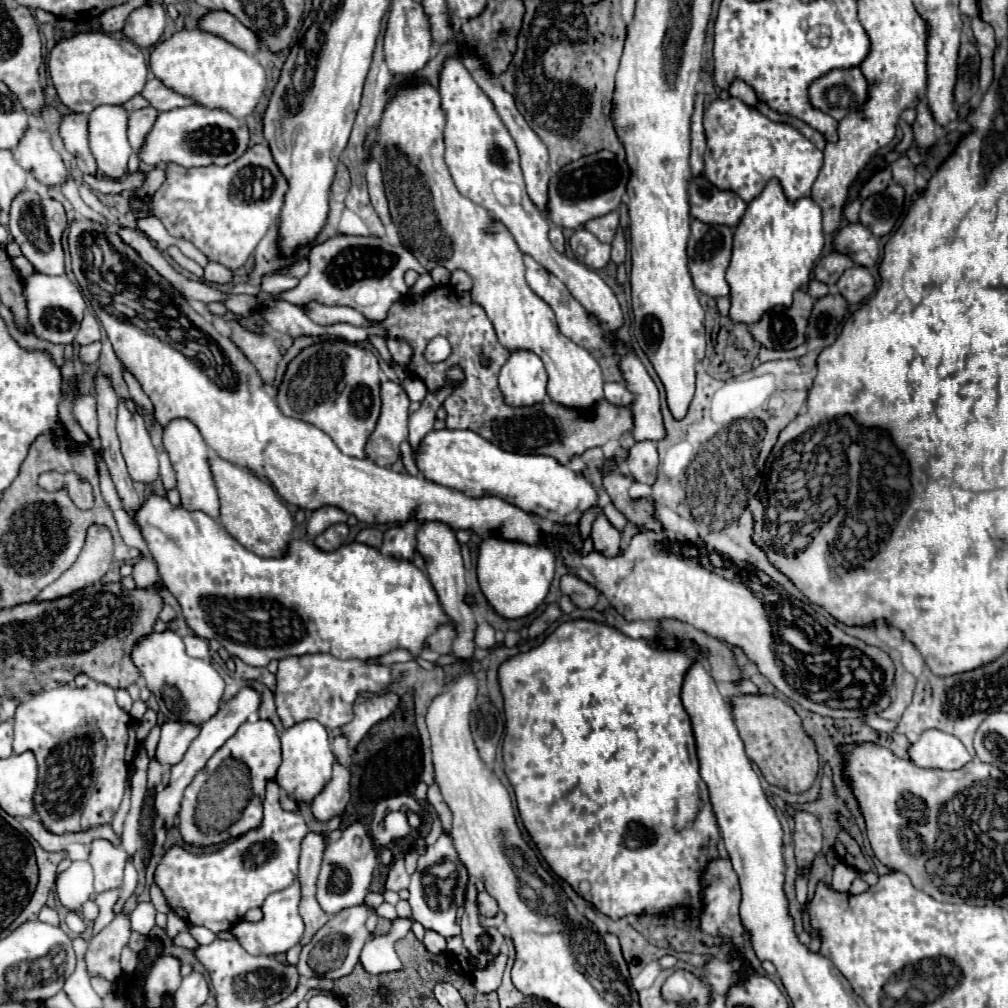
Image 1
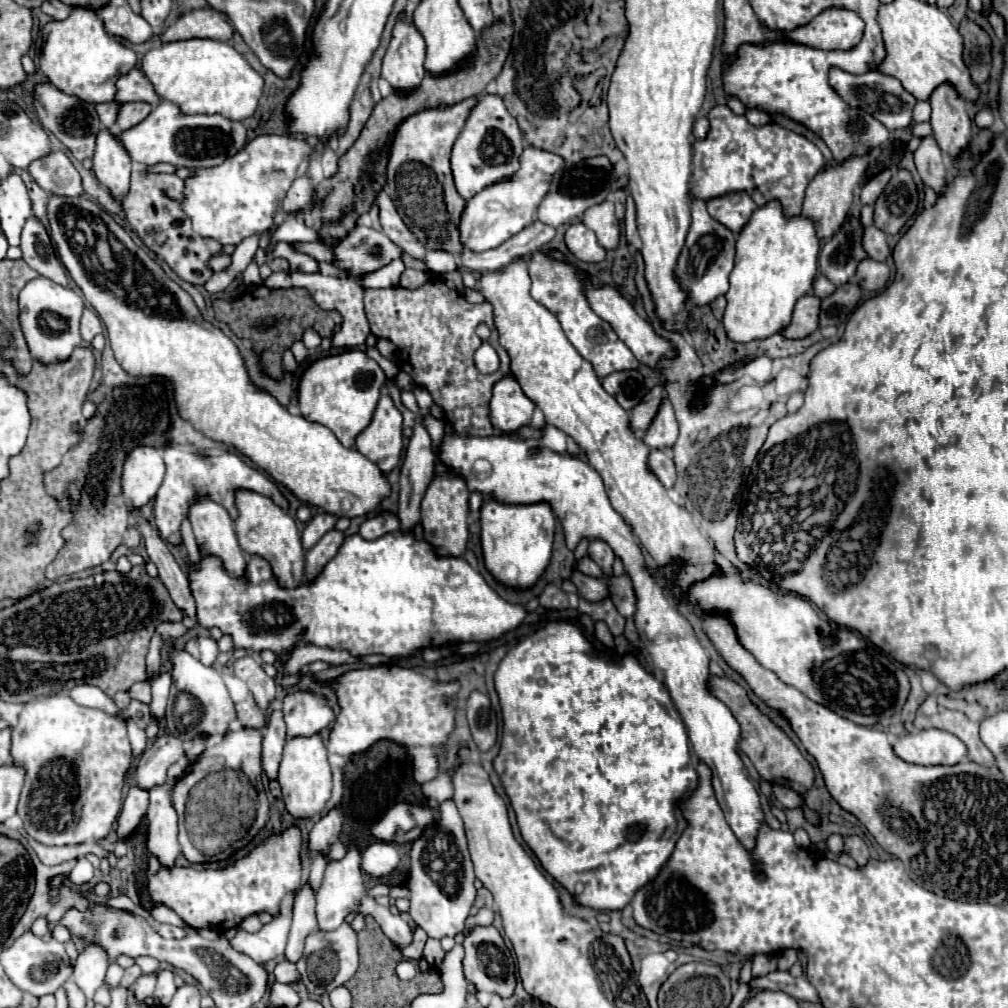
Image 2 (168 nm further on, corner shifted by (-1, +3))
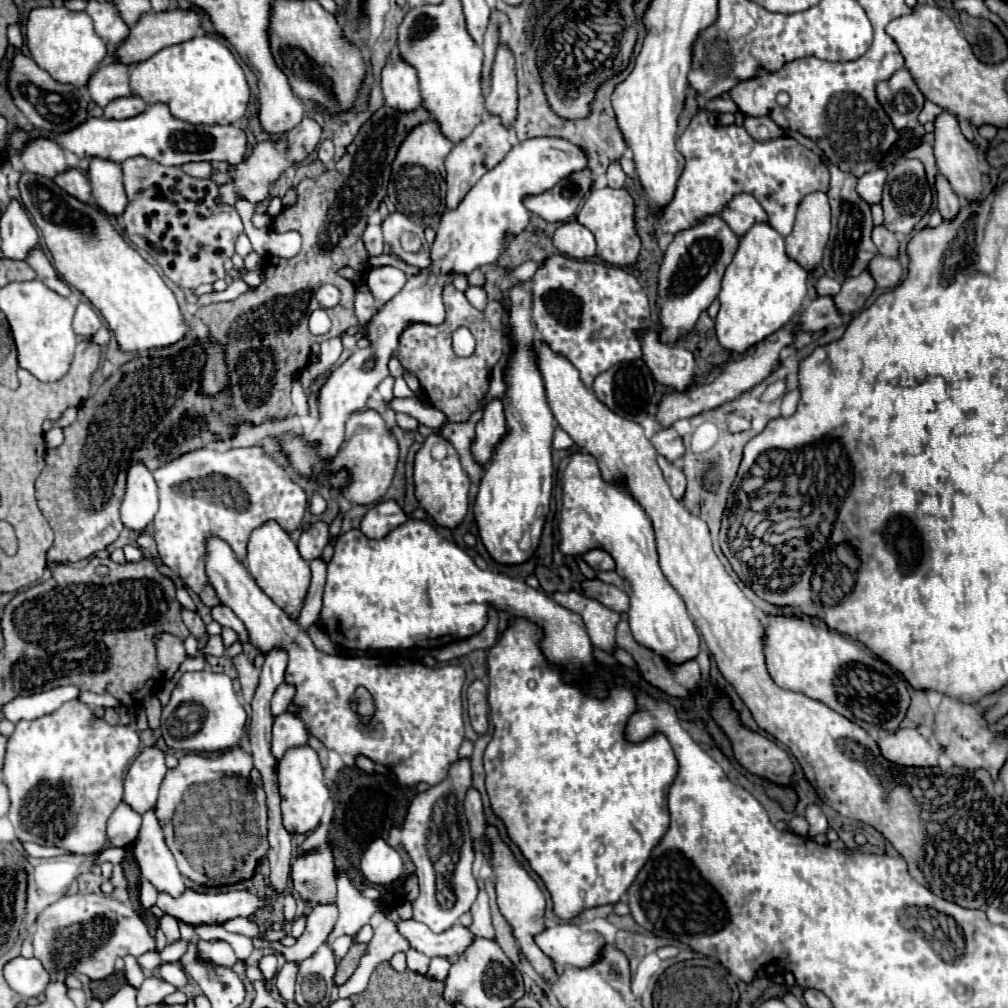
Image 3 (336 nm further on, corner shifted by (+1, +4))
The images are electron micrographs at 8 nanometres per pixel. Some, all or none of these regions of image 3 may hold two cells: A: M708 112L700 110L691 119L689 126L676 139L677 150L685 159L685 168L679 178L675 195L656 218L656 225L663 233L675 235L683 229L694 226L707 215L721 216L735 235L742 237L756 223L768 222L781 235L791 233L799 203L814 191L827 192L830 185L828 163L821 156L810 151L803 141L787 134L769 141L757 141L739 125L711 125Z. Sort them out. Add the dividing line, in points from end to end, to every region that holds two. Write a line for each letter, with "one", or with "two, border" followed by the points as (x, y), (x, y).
A: two, border (718, 213), (735, 194), (738, 192), (748, 192), (764, 210), (768, 221)

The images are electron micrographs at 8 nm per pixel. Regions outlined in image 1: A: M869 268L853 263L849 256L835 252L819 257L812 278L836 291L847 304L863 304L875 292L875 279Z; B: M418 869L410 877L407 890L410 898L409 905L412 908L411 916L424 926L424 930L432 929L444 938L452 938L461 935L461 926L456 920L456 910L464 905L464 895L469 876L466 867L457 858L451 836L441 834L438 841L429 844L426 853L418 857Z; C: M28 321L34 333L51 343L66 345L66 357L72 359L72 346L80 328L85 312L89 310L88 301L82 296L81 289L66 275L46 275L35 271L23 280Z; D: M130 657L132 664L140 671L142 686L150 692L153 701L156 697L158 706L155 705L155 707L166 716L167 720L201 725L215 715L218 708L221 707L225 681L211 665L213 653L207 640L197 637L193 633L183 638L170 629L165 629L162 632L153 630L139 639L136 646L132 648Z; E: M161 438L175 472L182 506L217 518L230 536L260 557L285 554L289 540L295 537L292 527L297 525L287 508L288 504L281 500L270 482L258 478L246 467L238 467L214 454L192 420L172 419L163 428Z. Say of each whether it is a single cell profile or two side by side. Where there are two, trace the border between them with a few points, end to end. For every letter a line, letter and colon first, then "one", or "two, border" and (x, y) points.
A: two, border (855, 264), (837, 279), (835, 282), (836, 290)
B: one
C: one
D: two, border (183, 638), (184, 647), (191, 656), (199, 658), (208, 657), (211, 659)
E: two, border (214, 454), (207, 459), (207, 465), (217, 493), (219, 504), (217, 517)

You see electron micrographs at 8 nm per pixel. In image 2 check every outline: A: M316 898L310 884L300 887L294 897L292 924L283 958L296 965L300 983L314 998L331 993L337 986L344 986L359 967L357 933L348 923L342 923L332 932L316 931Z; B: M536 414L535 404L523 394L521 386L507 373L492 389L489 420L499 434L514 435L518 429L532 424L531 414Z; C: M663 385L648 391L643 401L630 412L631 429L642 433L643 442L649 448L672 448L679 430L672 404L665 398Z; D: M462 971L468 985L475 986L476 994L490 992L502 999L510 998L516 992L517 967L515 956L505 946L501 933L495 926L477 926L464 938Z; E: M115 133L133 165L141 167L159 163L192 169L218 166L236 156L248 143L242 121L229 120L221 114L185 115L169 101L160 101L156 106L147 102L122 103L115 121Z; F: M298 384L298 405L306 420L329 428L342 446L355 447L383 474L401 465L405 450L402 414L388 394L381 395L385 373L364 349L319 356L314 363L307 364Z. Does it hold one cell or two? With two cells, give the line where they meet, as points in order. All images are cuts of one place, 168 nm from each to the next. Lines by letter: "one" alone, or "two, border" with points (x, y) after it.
A: two, border (315, 931), (305, 939), (302, 954), (296, 964)
B: one
C: two, border (665, 398), (648, 428), (641, 432)
D: one
E: two, border (155, 106), (138, 123), (126, 129), (115, 130)
F: two, border (380, 394), (370, 420), (354, 438), (354, 446)

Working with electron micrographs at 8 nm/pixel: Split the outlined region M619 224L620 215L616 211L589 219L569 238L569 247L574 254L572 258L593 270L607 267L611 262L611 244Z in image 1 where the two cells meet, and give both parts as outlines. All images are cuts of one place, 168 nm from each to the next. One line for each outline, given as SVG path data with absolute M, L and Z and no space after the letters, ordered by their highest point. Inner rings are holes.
M612 211L602 217L595 217L595 219L589 219L584 224L584 229L593 233L603 243L612 244L615 238L616 232L619 229L620 215L616 211Z
M584 226L574 230L569 245L574 254L572 258L587 268L601 270L611 262L611 244L603 243Z

